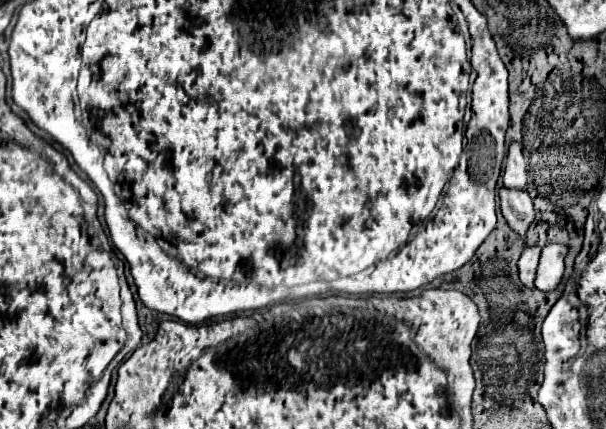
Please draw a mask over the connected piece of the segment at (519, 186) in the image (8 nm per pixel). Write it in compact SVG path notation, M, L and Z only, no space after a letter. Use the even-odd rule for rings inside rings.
M510 144L508 146L508 158L506 158L506 170L502 176L504 188L510 190L526 190L528 184L528 174L526 174L526 160L522 156L522 146L520 144Z

